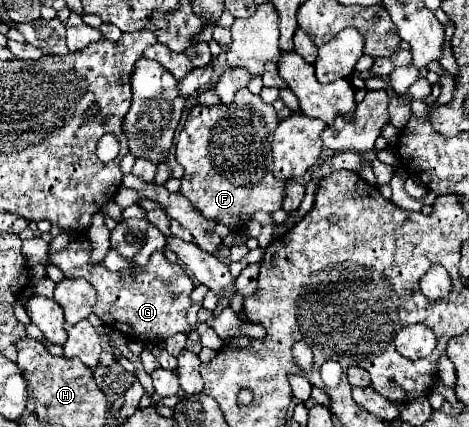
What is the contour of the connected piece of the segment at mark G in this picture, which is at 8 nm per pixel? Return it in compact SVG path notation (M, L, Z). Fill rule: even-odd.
M76 238L64 250L50 252L48 262L58 266L64 272L64 276L86 278L96 288L98 300L94 304L94 314L104 324L112 328L126 326L132 336L138 336L144 342L164 342L178 332L190 334L194 330L194 326L188 326L188 320L186 320L188 308L192 306L190 294L194 290L194 284L180 264L168 262L164 252L154 252L148 264L140 268L110 272L104 268L102 262L92 264L90 252L92 252L92 246L88 238Z

